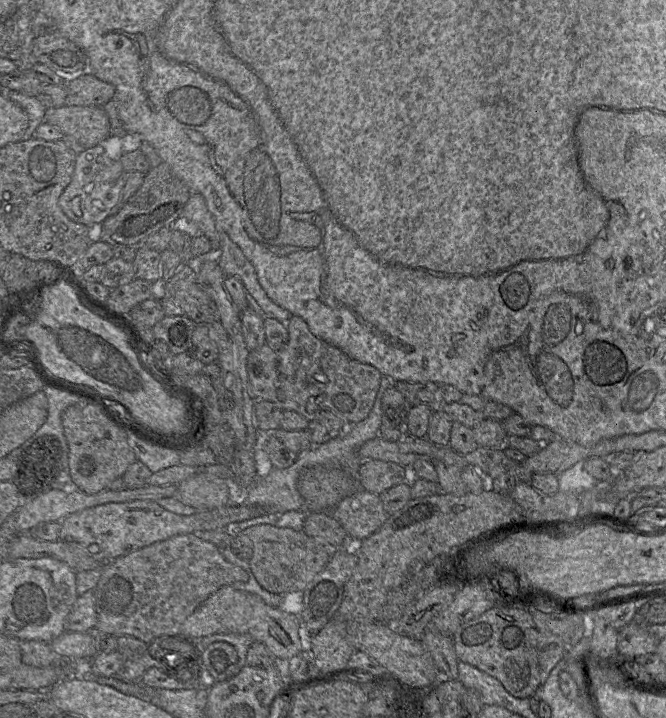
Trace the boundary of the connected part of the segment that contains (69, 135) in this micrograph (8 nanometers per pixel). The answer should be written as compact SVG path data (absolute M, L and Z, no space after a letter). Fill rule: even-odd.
M99 106L47 108L44 122L57 127L63 139L72 139L85 149L99 145L110 136L108 116Z

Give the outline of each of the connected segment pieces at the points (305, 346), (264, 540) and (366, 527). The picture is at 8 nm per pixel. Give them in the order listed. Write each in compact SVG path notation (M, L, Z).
M292 315L286 328L289 339L285 346L273 349L265 343L248 354L246 368L254 401L270 401L282 411L295 411L309 422L322 415L337 416L347 424L364 420L373 408L380 372L317 338L299 316Z
M261 524L242 530L236 535L250 538L253 543L253 555L249 561L252 572L264 589L278 595L304 591L326 567L333 553L332 548L308 536L303 530L295 531L291 528Z
M360 491L345 498L330 513L344 528L351 541L367 538L389 517L380 495L368 491Z

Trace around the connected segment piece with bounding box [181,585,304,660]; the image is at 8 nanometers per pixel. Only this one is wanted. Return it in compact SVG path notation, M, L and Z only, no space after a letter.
M226 585L210 595L181 626L181 636L197 638L215 633L250 635L255 642L264 644L279 660L289 660L304 651L299 635L301 615L289 614L267 605L259 596Z

